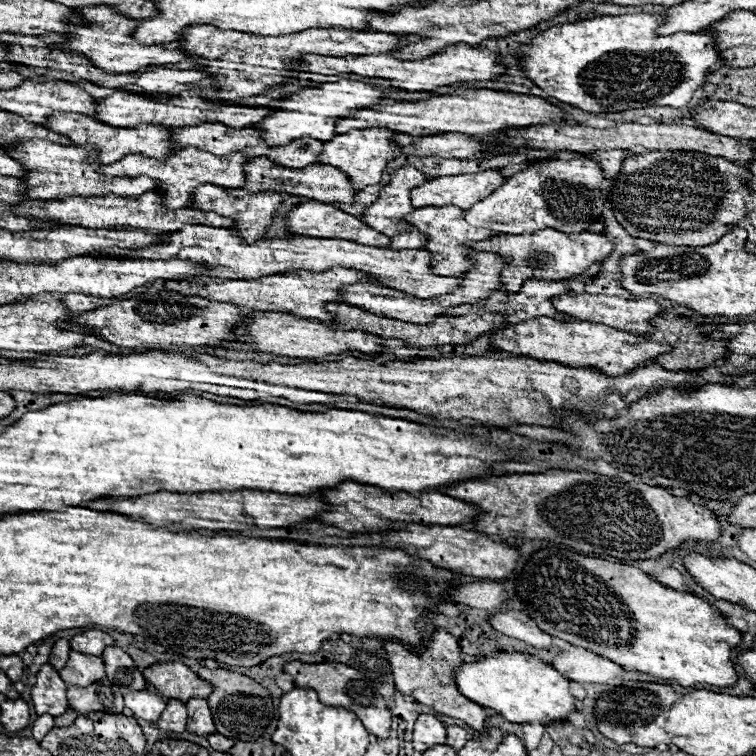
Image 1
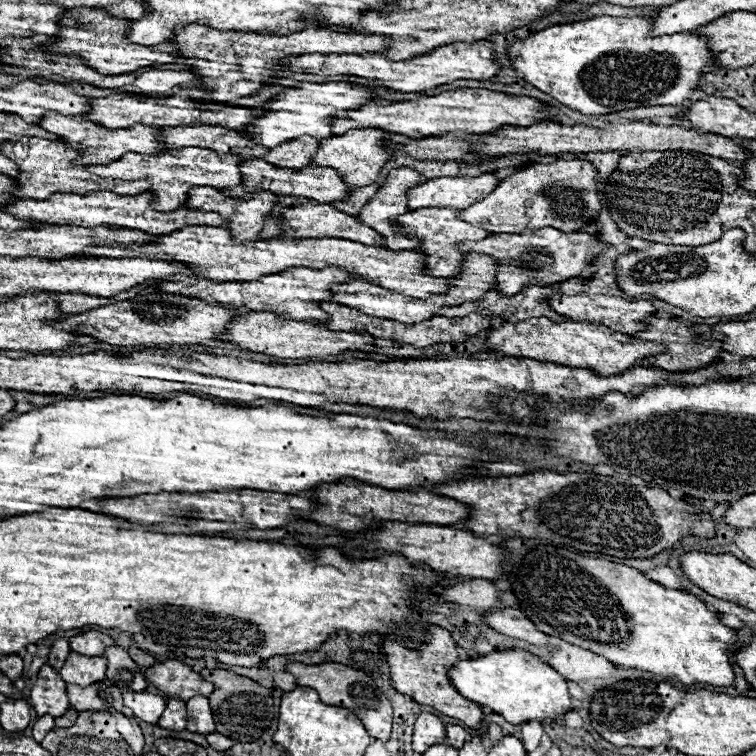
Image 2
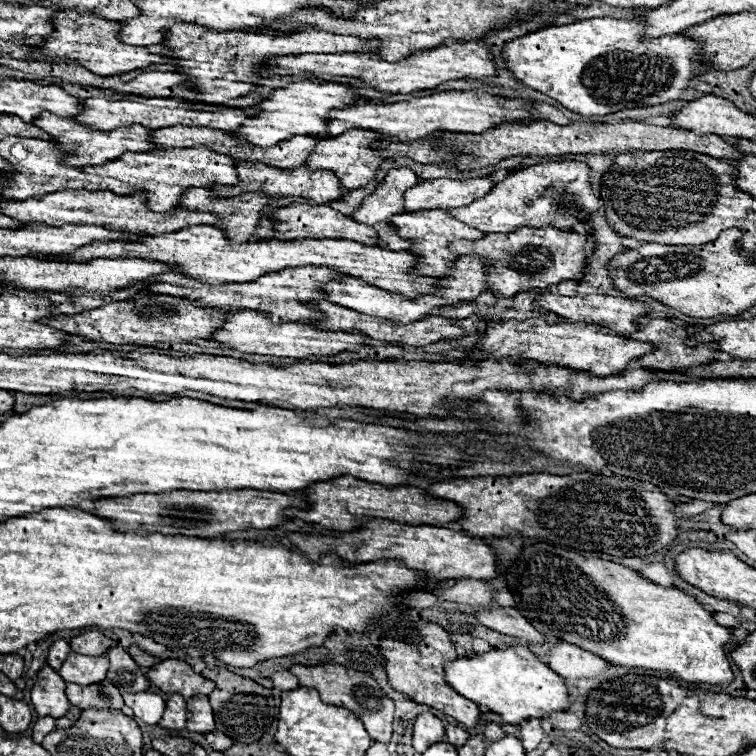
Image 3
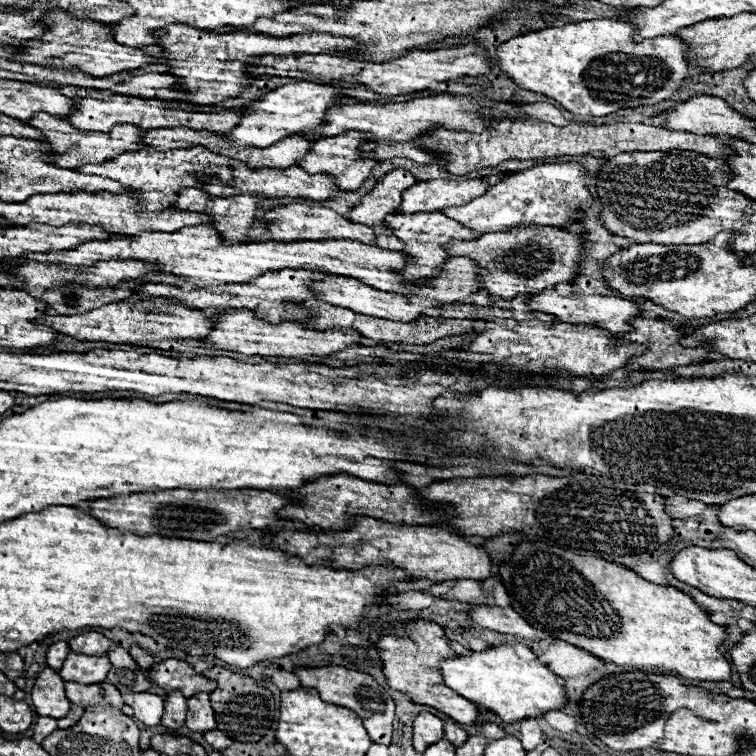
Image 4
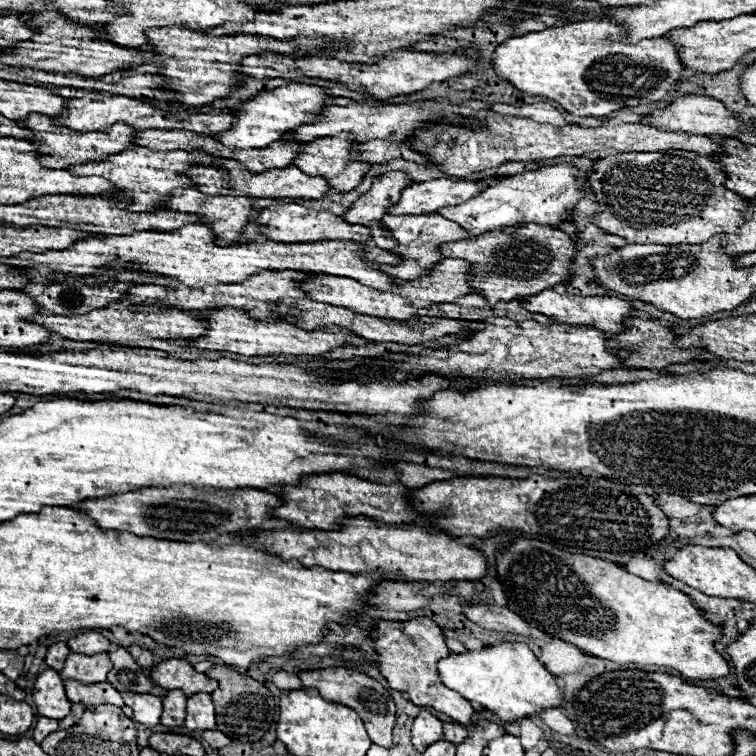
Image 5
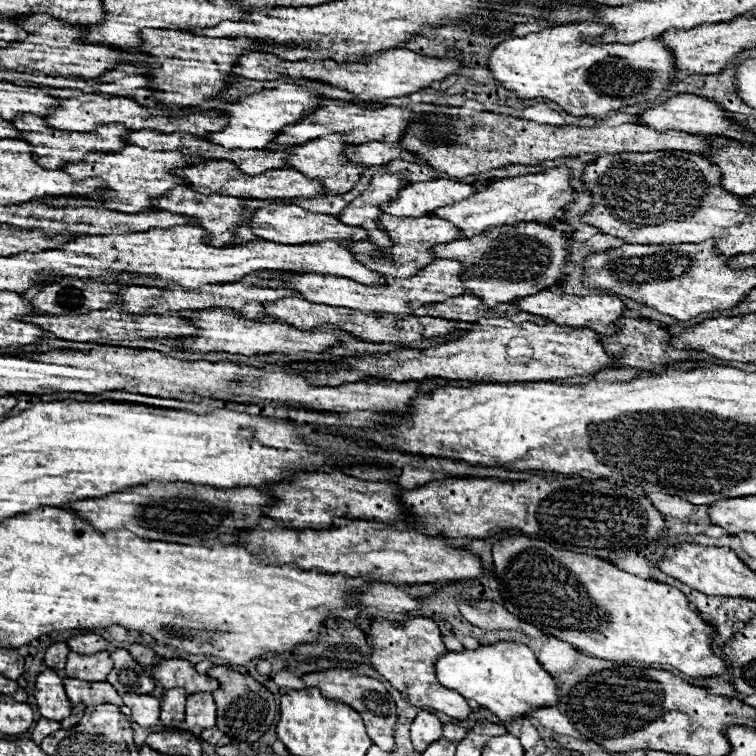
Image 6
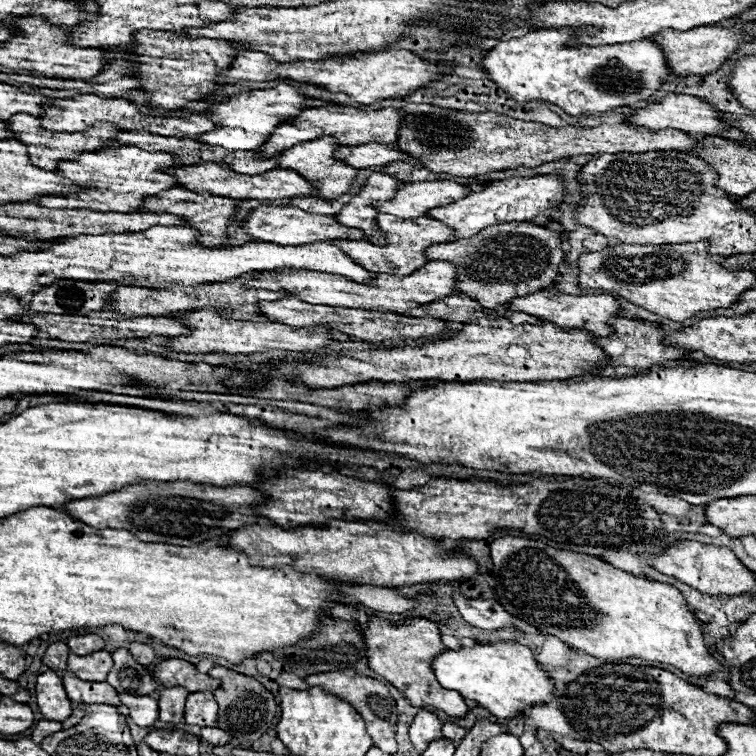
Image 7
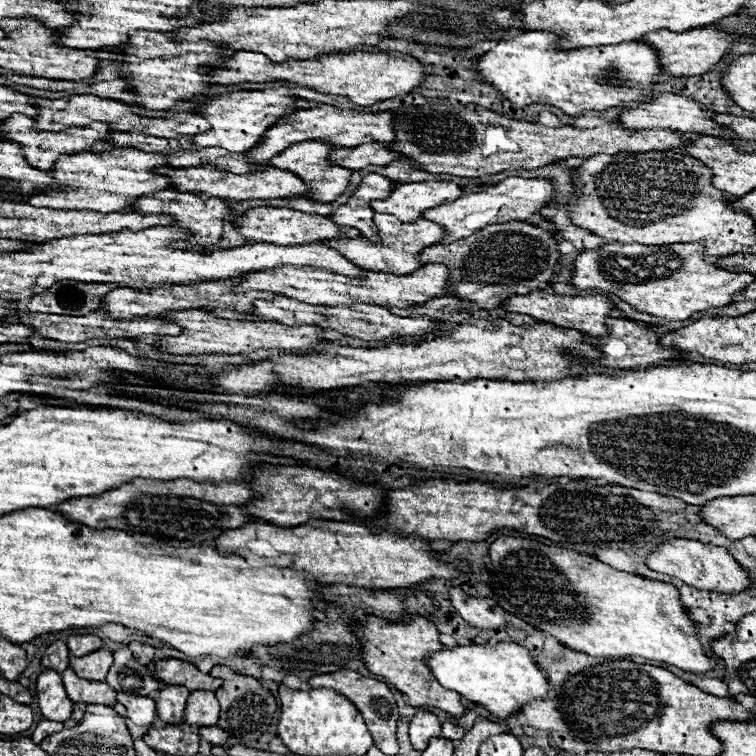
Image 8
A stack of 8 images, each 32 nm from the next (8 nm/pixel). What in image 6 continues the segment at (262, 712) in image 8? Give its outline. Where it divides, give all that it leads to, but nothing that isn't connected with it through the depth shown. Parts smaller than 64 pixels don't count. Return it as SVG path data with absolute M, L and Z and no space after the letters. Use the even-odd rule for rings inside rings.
M214 666L206 674L220 680L220 688L214 692L214 700L218 706L216 726L222 732L232 736L234 740L248 740L248 742L256 742L264 732L268 732L276 714L276 702L268 688L264 688L252 676L238 674L226 666Z

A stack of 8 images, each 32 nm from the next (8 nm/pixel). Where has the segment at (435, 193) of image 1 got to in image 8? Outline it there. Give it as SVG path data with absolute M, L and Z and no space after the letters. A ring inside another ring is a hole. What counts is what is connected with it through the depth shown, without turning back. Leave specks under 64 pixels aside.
M412 182L398 184L386 200L374 200L370 206L374 212L392 214L402 222L414 222L422 216L424 210L454 202L460 196L462 188L454 182Z

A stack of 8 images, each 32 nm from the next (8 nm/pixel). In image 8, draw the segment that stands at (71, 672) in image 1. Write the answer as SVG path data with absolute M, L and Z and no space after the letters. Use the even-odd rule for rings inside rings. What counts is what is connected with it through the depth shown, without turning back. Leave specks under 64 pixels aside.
M104 646L98 652L92 652L90 656L82 656L82 658L70 656L70 666L80 678L102 682L112 666L112 652Z

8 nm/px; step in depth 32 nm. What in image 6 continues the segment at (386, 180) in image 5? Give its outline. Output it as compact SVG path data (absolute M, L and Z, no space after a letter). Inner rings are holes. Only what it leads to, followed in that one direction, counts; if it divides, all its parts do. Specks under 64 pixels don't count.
M374 174L370 178L368 188L354 198L338 216L342 220L342 224L350 224L350 226L358 226L358 228L366 228L368 232L368 240L374 242L380 248L388 248L390 238L386 236L384 230L380 230L378 226L378 216L380 212L380 204L384 202L392 202L398 196L398 190L404 186L406 182L398 176L398 174Z

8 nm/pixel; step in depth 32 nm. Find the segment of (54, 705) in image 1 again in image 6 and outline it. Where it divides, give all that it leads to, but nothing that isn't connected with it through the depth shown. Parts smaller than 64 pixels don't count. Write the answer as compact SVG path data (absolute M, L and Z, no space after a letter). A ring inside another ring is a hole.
M46 670L38 676L34 698L38 704L38 710L44 718L50 720L64 720L72 712L72 702L66 698L62 678L56 670Z

